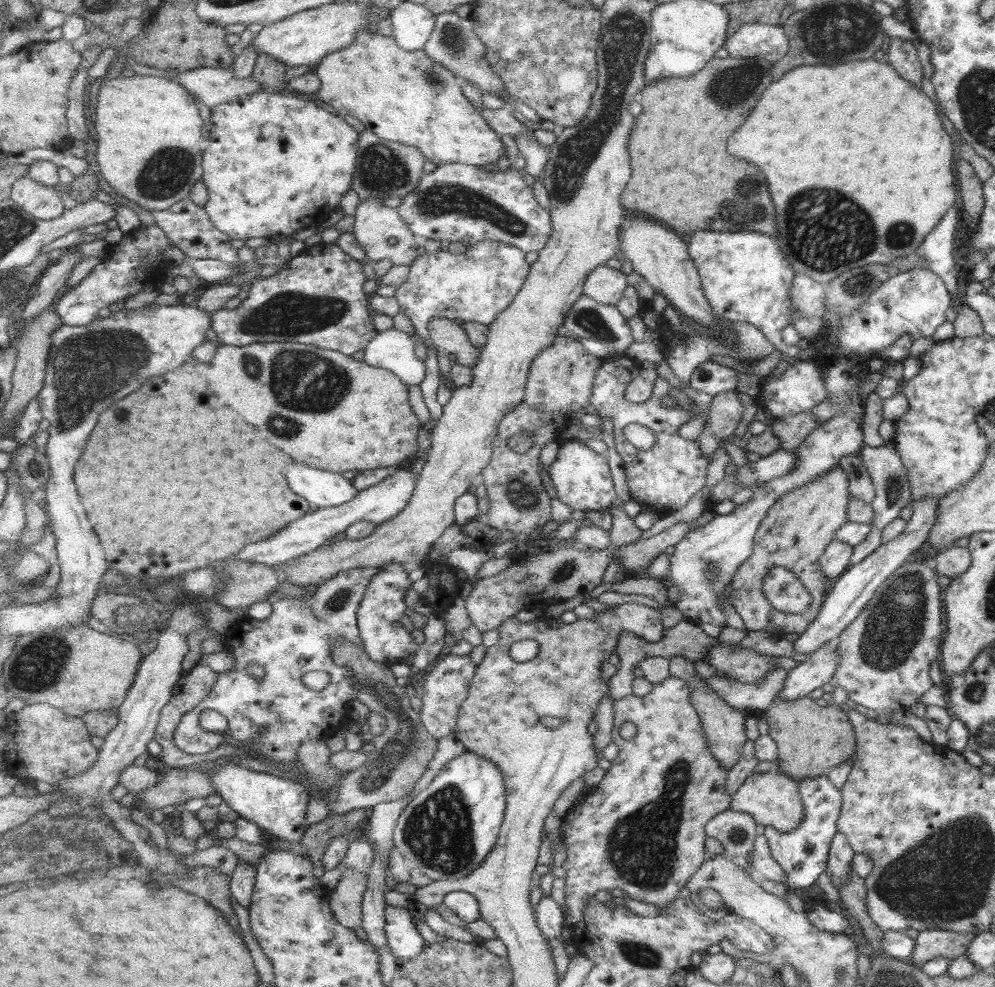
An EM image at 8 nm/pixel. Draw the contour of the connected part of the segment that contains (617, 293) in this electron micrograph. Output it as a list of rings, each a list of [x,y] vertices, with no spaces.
[[[600,265],[588,276],[585,294],[602,304],[618,306],[628,287],[628,275],[622,269]]]

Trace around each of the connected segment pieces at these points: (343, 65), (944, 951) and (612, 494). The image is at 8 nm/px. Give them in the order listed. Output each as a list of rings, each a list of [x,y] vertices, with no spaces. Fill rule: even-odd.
[[[374,28],[364,29],[359,32],[358,40],[354,44],[351,44],[348,48],[343,48],[338,52],[333,52],[331,55],[328,55],[327,58],[322,60],[316,67],[315,72],[323,82],[323,87],[317,93],[314,93],[321,100],[331,104],[336,111],[344,116],[357,116],[367,124],[368,131],[373,131],[380,137],[384,137],[386,140],[403,142],[404,144],[410,144],[423,149],[423,153],[429,160],[437,165],[464,163],[491,169],[495,168],[498,160],[500,160],[504,154],[506,155],[506,146],[504,145],[504,142],[502,142],[502,136],[492,128],[483,113],[477,111],[476,106],[474,106],[474,104],[472,104],[472,102],[464,95],[464,92],[462,91],[462,78],[454,71],[446,68],[441,62],[436,62],[426,50],[409,51],[408,49],[402,48],[394,36],[378,34]]]
[[[951,930],[919,931],[916,946],[908,959],[912,964],[921,966],[936,957],[948,958],[950,961],[966,954],[976,934],[952,932]]]
[[[582,441],[561,443],[559,453],[551,466],[551,478],[559,498],[574,510],[598,510],[599,513],[610,508],[618,500],[614,476],[611,476],[610,460],[607,454],[592,450]]]

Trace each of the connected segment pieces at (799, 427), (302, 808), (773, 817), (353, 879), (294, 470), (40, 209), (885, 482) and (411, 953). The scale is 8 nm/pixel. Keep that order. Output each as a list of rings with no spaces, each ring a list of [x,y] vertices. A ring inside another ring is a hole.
[[[812,409],[794,416],[776,418],[770,423],[771,431],[779,438],[780,448],[795,450],[816,427],[818,422]]]
[[[237,764],[219,766],[212,778],[219,794],[241,817],[258,824],[269,835],[291,844],[302,845],[304,837],[307,836],[306,823],[311,797],[310,787],[306,782],[293,782]]]
[[[752,772],[732,796],[732,810],[752,815],[758,825],[774,827],[780,833],[792,832],[804,819],[798,785],[797,781],[782,772]]]
[[[344,870],[338,886],[331,891],[330,905],[337,919],[348,928],[364,924],[364,901],[371,874]]]
[[[304,462],[288,468],[288,480],[315,508],[339,507],[351,503],[360,494],[354,481],[344,478],[342,473],[312,468]]]
[[[28,174],[14,184],[12,199],[35,217],[54,220],[67,211],[62,195],[58,188],[42,184]]]
[[[891,443],[878,447],[871,447],[865,444],[858,452],[858,455],[873,482],[875,499],[871,502],[873,517],[870,532],[864,539],[864,542],[853,547],[853,553],[849,560],[852,566],[862,562],[868,555],[871,555],[880,545],[882,545],[882,531],[884,527],[890,524],[894,519],[899,518],[900,512],[903,509],[913,504],[908,474],[904,472],[904,466],[902,466],[902,462],[900,462],[901,458]]]
[[[388,905],[386,934],[390,950],[398,960],[414,960],[426,950],[427,941],[420,935],[410,907]]]

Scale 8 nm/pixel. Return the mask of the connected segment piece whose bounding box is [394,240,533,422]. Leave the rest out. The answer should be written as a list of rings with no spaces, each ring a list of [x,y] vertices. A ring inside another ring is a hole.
[[[483,240],[468,248],[465,253],[452,254],[442,249],[433,254],[420,255],[410,268],[408,280],[396,289],[394,297],[400,301],[402,312],[413,322],[416,334],[425,341],[428,368],[426,380],[420,384],[432,419],[443,416],[444,407],[439,403],[441,386],[436,346],[431,339],[431,320],[442,317],[464,321],[476,321],[492,325],[502,312],[511,308],[519,292],[531,275],[533,264],[528,262],[524,249],[499,240]]]

